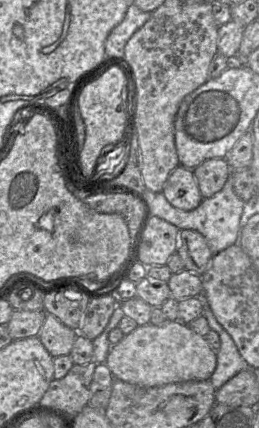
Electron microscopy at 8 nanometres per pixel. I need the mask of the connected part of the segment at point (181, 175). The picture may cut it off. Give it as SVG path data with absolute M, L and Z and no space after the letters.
M181 165L169 174L162 193L172 206L184 211L197 208L203 200L193 170Z

